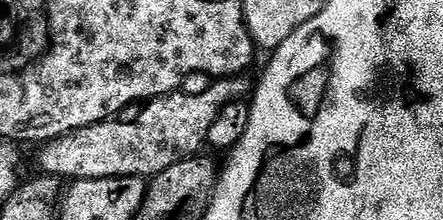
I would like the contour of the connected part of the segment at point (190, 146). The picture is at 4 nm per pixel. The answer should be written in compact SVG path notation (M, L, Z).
M241 75L213 80L212 86L202 91L202 95L186 95L183 91L177 91L168 94L167 97L155 97L139 110L141 113L133 121L109 119L97 125L82 127L78 131L67 133L64 137L56 137L41 148L44 150L40 153L39 172L50 177L72 181L106 179L107 177L142 177L145 179L156 177L162 171L166 171L166 167L185 161L187 157L197 156L201 152L199 149L205 148L210 126L214 124L218 111L222 111L227 105L243 102L249 96L250 81L248 85L248 79L247 76Z

